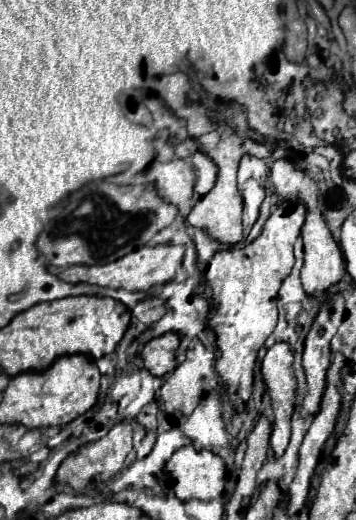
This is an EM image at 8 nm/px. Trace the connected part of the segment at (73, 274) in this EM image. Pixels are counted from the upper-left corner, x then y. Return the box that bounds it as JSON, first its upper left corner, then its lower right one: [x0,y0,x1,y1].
[57,245,185,291]

